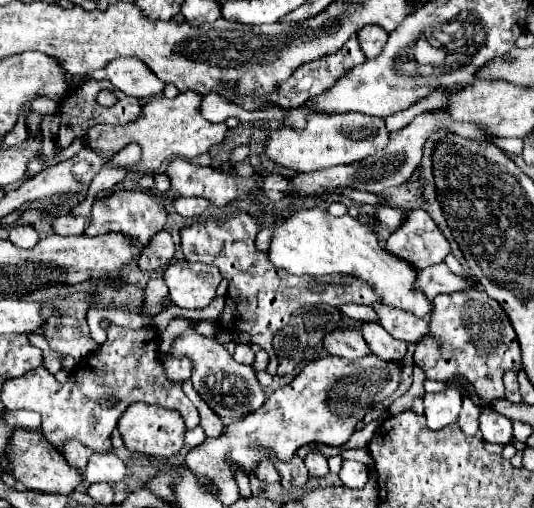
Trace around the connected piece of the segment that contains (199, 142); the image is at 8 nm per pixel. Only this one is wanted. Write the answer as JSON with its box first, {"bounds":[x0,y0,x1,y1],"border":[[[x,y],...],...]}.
{"bounds":[87,90,227,172],"border":[[[193,90],[181,92],[177,98],[169,100],[165,96],[155,96],[149,98],[147,104],[143,106],[141,114],[137,120],[123,124],[123,126],[93,126],[87,132],[87,142],[99,152],[105,154],[109,160],[127,144],[137,142],[143,150],[143,160],[129,170],[139,170],[139,172],[157,172],[161,164],[173,156],[183,156],[183,158],[195,158],[203,152],[209,150],[209,146],[219,144],[225,138],[227,124],[213,124],[201,116],[201,96]]]}

